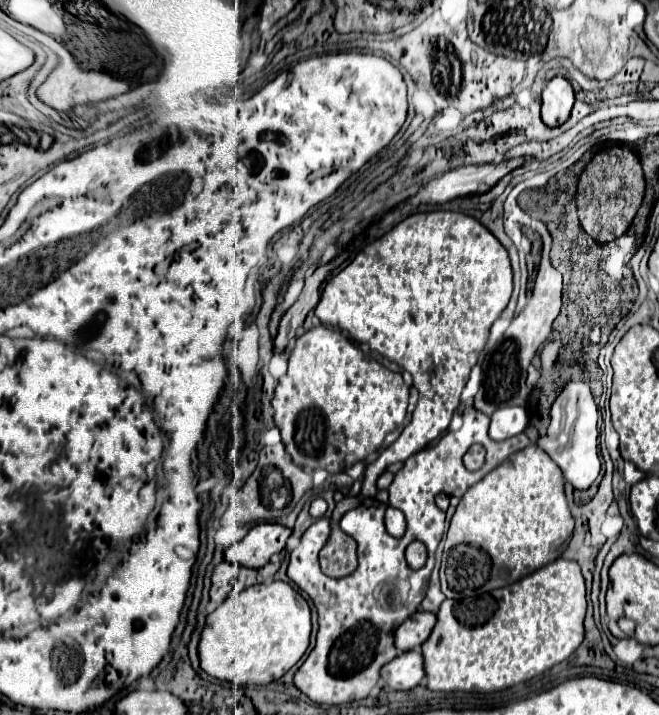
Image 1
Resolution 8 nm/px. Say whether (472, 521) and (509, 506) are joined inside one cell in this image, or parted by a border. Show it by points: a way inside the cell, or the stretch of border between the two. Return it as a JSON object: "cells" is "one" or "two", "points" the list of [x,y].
{"cells":"one","points":[[484,523]]}

